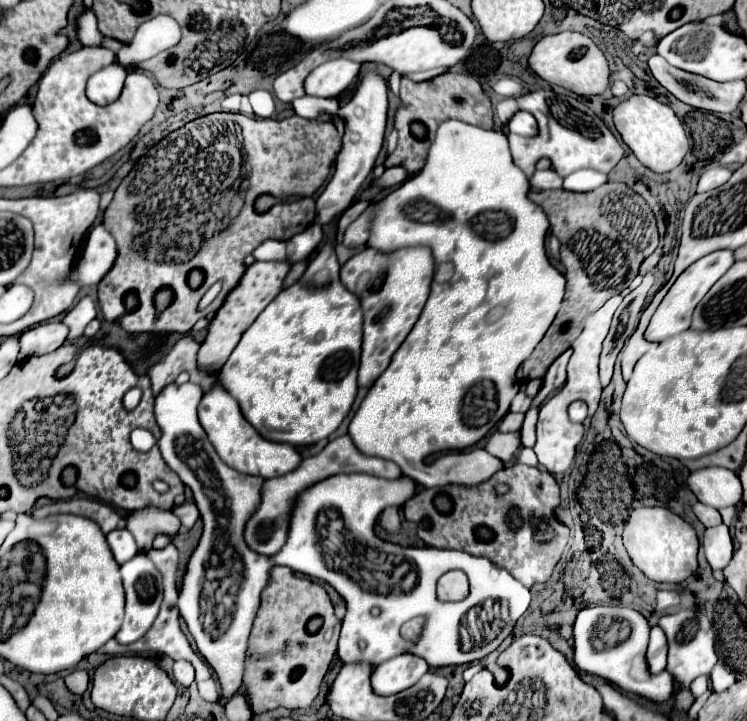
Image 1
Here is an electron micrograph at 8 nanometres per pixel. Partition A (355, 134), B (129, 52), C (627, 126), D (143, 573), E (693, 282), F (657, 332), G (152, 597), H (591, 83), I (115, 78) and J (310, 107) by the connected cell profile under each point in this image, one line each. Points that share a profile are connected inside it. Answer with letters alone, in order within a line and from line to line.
A
B
C
D G
E F
H
I
J

